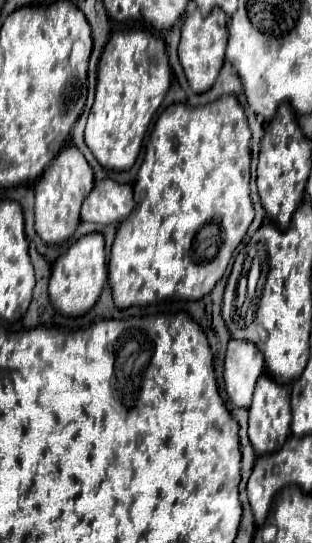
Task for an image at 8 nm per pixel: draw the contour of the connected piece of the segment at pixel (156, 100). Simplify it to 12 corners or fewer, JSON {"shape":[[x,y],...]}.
{"shape":[[112,33],[84,133],[104,169],[136,163],[168,93],[166,45]]}

